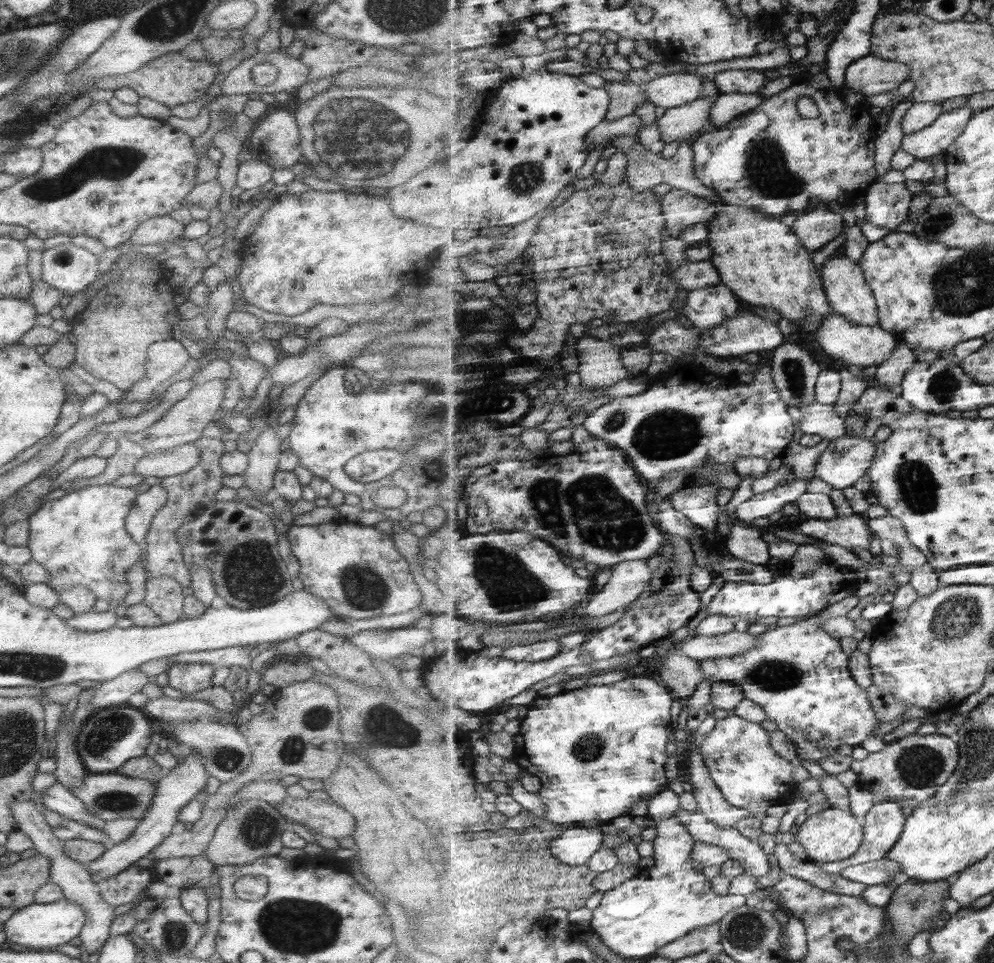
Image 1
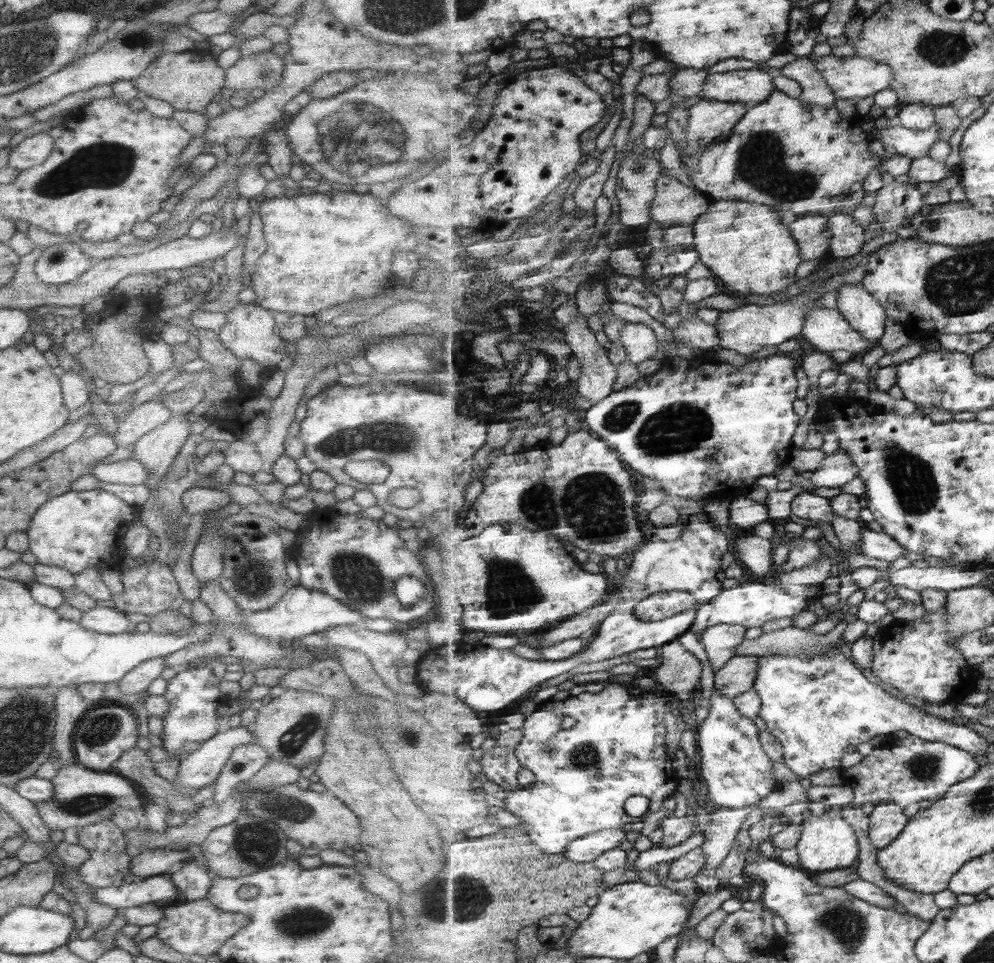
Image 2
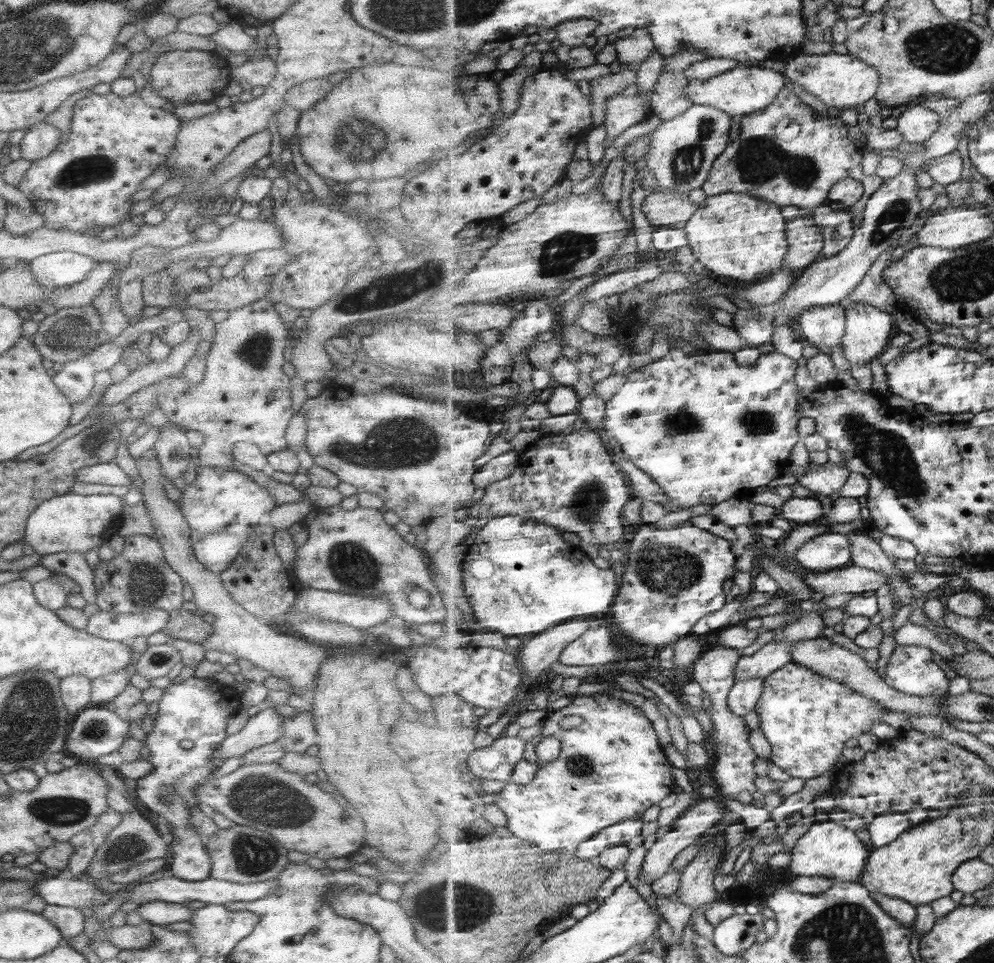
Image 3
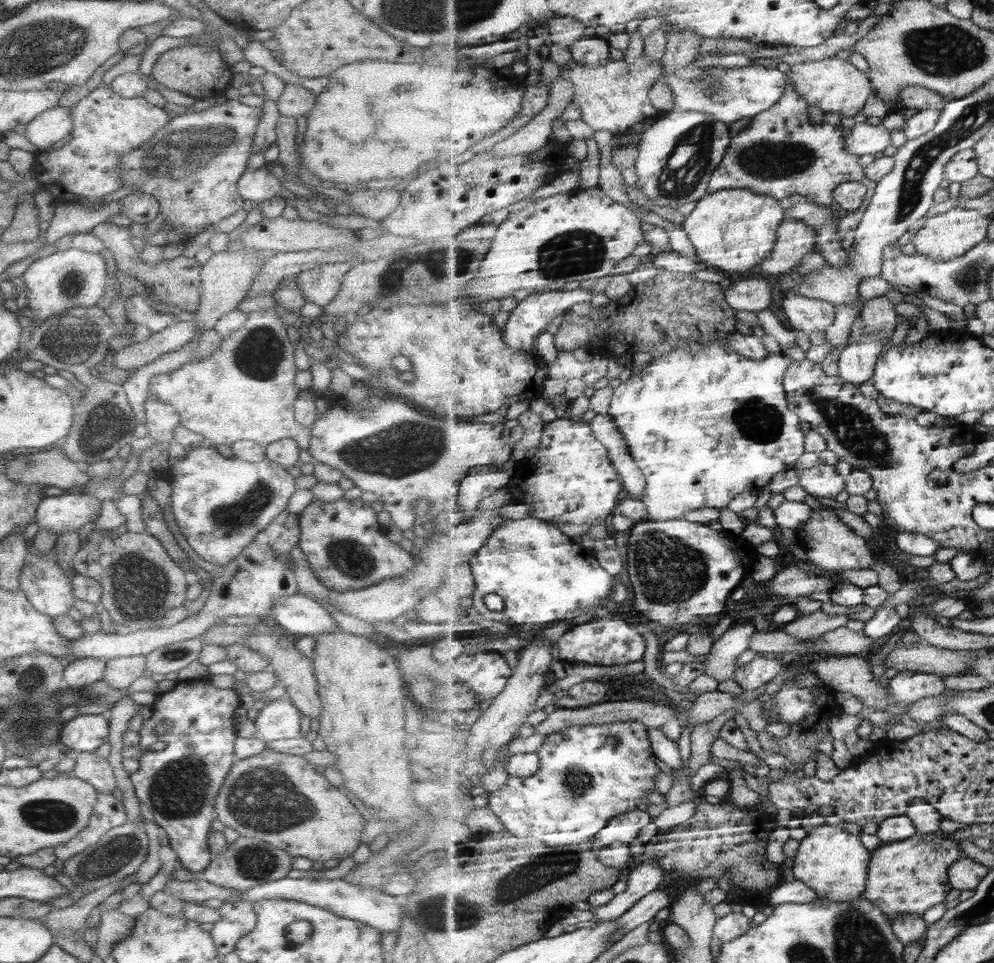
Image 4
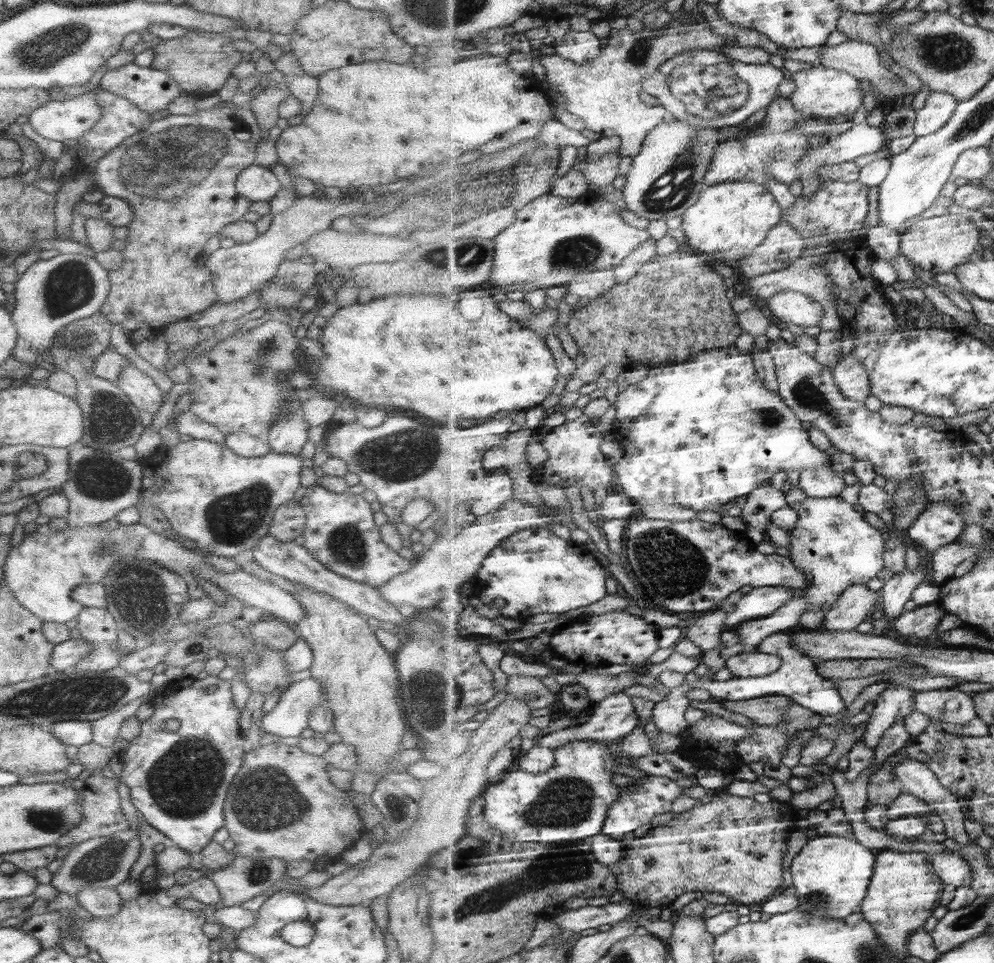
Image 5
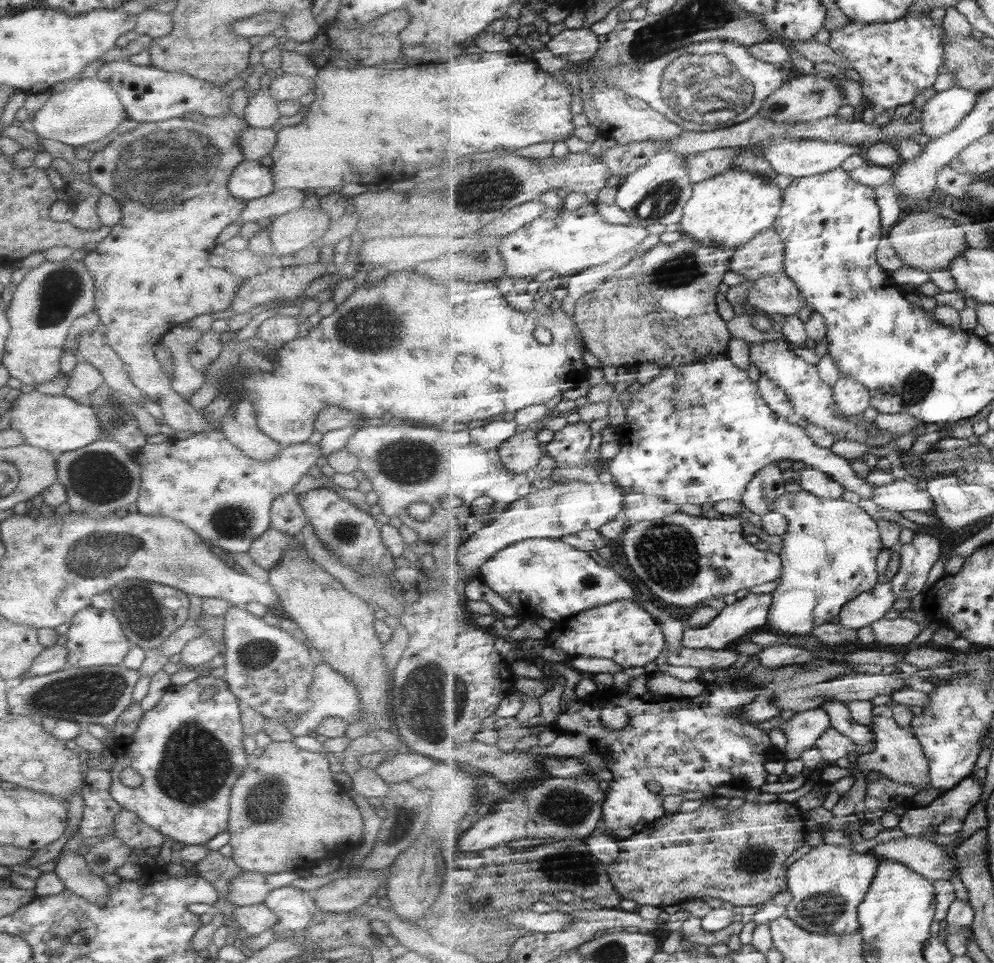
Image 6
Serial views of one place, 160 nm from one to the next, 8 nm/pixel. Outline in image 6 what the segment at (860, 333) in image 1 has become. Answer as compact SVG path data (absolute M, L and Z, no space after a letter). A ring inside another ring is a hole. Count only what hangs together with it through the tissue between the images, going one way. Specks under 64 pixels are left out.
M785 272L752 282L747 303L768 316L795 316L803 306L809 305L797 284Z

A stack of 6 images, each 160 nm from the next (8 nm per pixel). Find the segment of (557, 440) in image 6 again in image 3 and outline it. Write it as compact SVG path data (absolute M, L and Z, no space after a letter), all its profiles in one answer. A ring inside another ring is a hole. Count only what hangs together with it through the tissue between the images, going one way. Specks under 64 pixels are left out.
M579 426L570 434L548 434L544 435L541 440L537 441L532 447L527 448L518 457L518 466L507 478L504 478L498 483L493 483L489 488L478 495L474 503L471 503L467 510L462 514L468 521L474 522L478 518L488 518L493 519L499 516L521 516L523 518L532 518L536 520L539 524L546 524L547 526L552 526L557 528L562 532L574 532L577 534L582 542L589 542L589 544L597 544L598 547L607 546L607 548L615 548L622 543L623 538L625 538L625 525L623 525L623 515L626 508L626 504L630 502L632 498L635 497L633 488L631 488L629 481L625 480L625 472L619 470L619 466L613 462L613 456L609 454L609 450L605 448L603 440L599 438L597 432L593 432L589 426Z

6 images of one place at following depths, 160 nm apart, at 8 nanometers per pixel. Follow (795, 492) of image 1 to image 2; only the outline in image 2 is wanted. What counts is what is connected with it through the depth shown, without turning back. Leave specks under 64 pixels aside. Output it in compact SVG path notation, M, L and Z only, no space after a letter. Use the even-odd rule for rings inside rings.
M745 496L737 497L730 504L732 526L741 530L752 530L753 526L761 522L769 522L769 516L766 503L755 502Z

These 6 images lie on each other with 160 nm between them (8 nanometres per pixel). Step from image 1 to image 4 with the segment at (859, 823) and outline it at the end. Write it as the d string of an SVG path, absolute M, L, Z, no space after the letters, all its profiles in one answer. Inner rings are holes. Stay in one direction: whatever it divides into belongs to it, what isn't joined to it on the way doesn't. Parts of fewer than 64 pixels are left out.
M841 825L815 827L801 841L793 860L793 874L819 893L818 901L850 901L863 898L873 851L867 850L860 836L847 832Z

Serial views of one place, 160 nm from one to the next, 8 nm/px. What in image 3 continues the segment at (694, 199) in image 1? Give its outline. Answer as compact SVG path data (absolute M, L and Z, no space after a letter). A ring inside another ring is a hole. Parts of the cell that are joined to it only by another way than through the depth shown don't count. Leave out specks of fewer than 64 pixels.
M656 189L642 202L642 212L653 228L685 228L699 210L699 206L688 194Z

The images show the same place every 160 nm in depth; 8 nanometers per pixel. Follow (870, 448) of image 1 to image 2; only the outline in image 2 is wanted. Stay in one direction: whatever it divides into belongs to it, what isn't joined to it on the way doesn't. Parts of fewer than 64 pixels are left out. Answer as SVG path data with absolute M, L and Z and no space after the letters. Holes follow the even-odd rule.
M840 448L834 455L826 455L821 463L819 468L808 474L814 486L841 489L859 477L858 466L845 449Z

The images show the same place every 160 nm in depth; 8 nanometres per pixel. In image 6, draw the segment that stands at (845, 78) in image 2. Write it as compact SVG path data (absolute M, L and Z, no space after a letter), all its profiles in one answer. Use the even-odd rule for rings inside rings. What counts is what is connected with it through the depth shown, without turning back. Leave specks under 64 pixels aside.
M817 72L801 75L788 80L763 103L759 115L765 118L789 124L812 123L835 116L846 102L841 92L841 82L835 84L831 78L821 78Z

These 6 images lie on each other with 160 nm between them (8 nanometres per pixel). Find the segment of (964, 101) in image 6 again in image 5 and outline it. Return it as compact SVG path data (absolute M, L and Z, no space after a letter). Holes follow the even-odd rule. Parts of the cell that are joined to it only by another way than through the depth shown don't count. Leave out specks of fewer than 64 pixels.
M931 92L925 105L918 110L914 133L918 137L929 136L941 130L954 115L960 102L947 92Z

